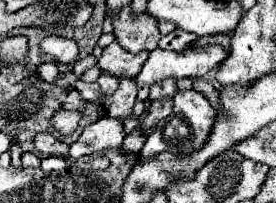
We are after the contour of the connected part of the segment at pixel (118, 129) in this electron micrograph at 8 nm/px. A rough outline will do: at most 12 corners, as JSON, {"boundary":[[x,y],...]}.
{"boundary":[[102,117],[84,127],[70,157],[120,147],[126,137],[118,119]]}

